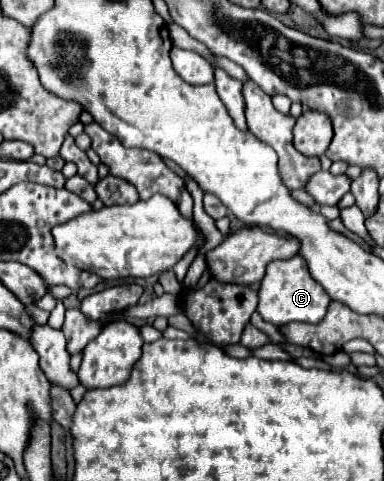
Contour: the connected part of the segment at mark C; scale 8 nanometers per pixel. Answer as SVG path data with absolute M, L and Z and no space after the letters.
M295 256L289 260L275 260L267 266L267 274L259 286L259 306L257 312L263 320L283 326L289 322L319 322L323 320L331 298L323 290L319 282L315 282L307 270L307 262L303 256Z

